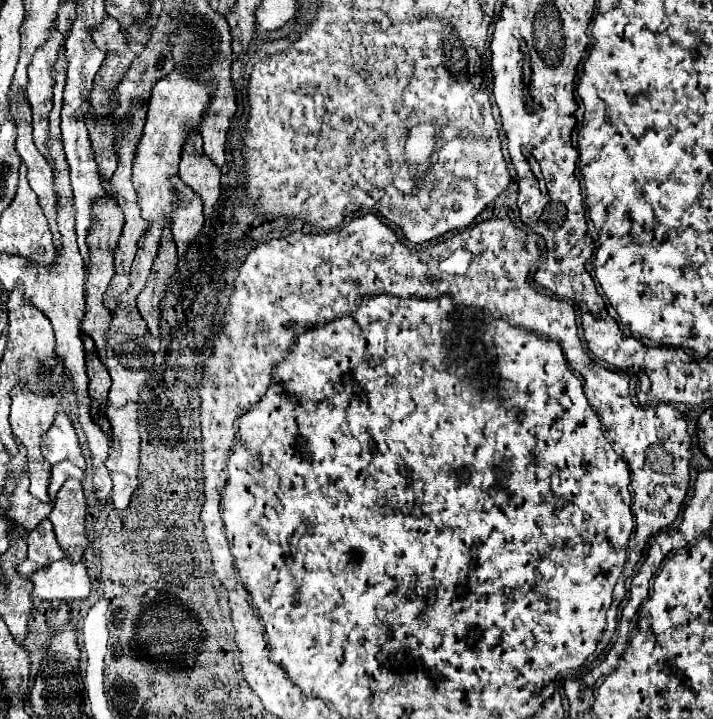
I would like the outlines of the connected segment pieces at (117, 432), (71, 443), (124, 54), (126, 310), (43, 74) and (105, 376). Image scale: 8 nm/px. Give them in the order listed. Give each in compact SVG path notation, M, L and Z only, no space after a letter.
M129 402L123 408L107 406L107 418L111 422L111 448L105 466L109 472L123 472L131 478L139 470L139 404Z
M59 412L59 414L55 416L53 426L51 426L49 432L43 436L43 440L41 440L41 450L43 450L43 456L45 456L51 464L69 460L69 462L73 462L75 466L85 468L85 458L83 458L83 454L81 454L81 448L79 448L79 440L77 440L73 422L71 422L71 418L69 418L67 414L63 414L63 412Z
M111 16L109 20L99 26L97 34L93 34L95 44L99 44L103 48L103 52L107 54L105 62L101 64L97 76L95 76L95 88L97 90L115 90L117 84L121 84L121 80L125 78L131 60L135 60L135 52L127 40L127 36L121 32L119 22L115 22Z
M171 72L163 80L159 80L153 86L153 94L149 98L149 110L147 110L147 122L141 136L141 142L137 144L135 152L135 164L133 164L133 186L139 192L139 206L141 216L149 222L147 234L139 240L139 250L135 256L135 262L131 266L131 288L119 295L119 310L111 320L107 338L113 334L126 334L143 337L148 332L147 324L139 314L137 308L137 294L145 288L147 278L151 274L151 266L155 262L155 256L159 252L159 240L163 236L163 228L167 222L171 222L171 212L175 210L177 196L175 186L171 184L171 178L177 174L183 144L187 142L187 136L199 130L205 112L209 108L209 100L215 92L215 82L199 82L193 78L187 78L183 72Z
M51 28L51 38L35 52L31 68L29 68L29 84L27 84L27 98L33 108L33 138L35 146L43 156L47 158L49 166L55 170L55 164L51 164L51 156L47 156L47 140L49 136L49 114L53 108L53 84L55 84L55 60L57 52L63 46L65 36L57 32L57 28Z
M83 336L85 354L87 354L87 376L89 376L89 396L101 406L107 406L107 392L111 390L111 378L103 362L99 360L93 340L89 336Z

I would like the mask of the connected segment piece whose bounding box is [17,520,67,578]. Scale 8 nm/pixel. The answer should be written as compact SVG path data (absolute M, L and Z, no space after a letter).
M43 520L43 524L39 524L39 528L35 528L33 532L27 534L27 544L29 544L27 560L23 564L19 564L19 568L17 568L17 572L27 578L33 576L33 572L37 572L39 568L45 568L47 564L51 564L55 560L63 560L67 556L63 552L63 548L59 548L49 520Z

